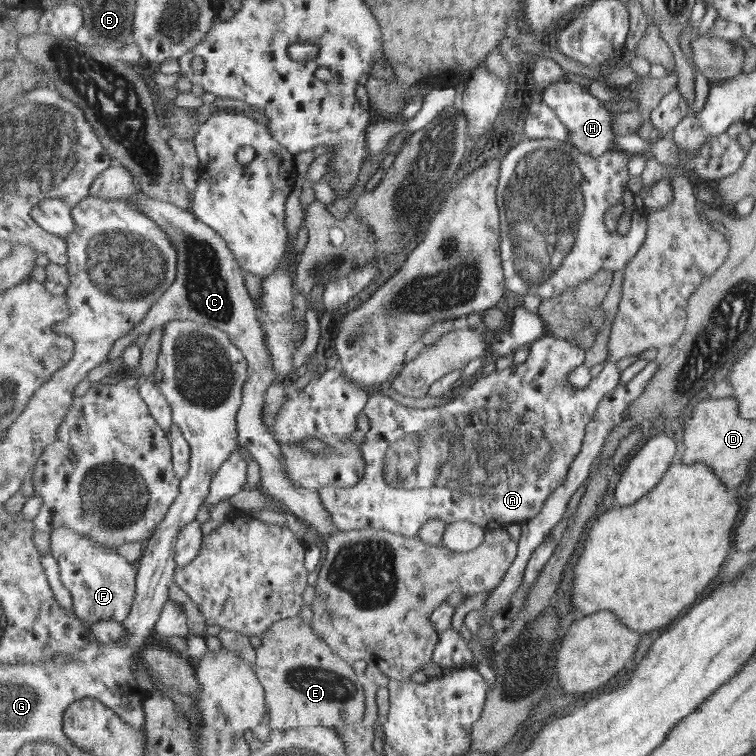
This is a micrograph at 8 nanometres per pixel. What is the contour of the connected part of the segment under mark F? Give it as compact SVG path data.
M64 526L51 533L50 552L60 565L64 585L72 592L76 622L87 625L103 621L123 623L130 616L137 589L135 563L116 554L107 544L97 543Z

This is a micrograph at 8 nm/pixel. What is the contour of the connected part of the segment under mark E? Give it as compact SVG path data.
M301 617L287 618L274 625L261 636L262 644L256 649L255 669L266 688L270 728L289 730L301 727L340 726L342 723L361 722L366 717L364 676L356 673L354 665L337 654L332 646L317 636L310 623Z

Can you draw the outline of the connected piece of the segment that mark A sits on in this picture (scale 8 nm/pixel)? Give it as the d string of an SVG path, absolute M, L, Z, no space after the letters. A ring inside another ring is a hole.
M547 334L531 344L529 356L524 363L513 369L494 370L488 375L479 377L462 396L458 396L457 400L452 400L449 404L421 410L421 408L409 407L404 400L397 400L379 392L371 395L364 410L369 419L370 431L367 432L366 441L362 445L363 459L367 461L367 472L363 474L363 480L353 488L331 487L323 488L319 492L323 506L330 512L336 528L341 531L382 528L408 537L417 537L420 530L422 530L422 526L428 520L434 520L434 518L440 518L446 523L457 522L458 519L469 520L486 530L493 530L507 528L511 523L525 524L532 518L539 516L549 497L567 481L572 464L581 453L581 449L583 449L587 426L594 420L599 403L605 398L606 394L613 392L622 385L624 372L639 360L639 355L631 355L617 362L610 361L587 388L580 389L568 381L568 378L570 378L568 374L572 374L579 364L583 364L583 358L585 358L583 348L576 345L574 341Z

